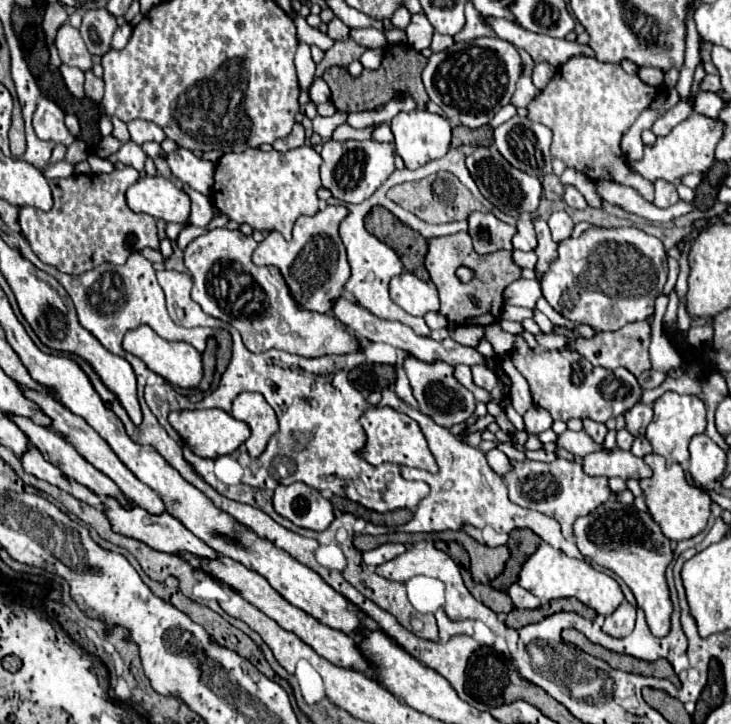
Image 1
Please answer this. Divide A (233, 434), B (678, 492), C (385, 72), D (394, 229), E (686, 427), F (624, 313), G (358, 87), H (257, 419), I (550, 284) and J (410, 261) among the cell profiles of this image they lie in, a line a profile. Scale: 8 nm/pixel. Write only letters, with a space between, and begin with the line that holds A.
A
B
C G
D J
E
F I
H

